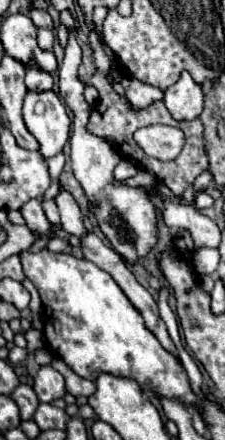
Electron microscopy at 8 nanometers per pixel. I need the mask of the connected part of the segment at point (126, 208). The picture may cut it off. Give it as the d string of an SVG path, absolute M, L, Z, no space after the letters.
M75 29L69 31L69 43L65 47L65 61L59 71L59 95L73 111L73 133L71 133L71 161L73 161L73 173L79 179L85 195L93 203L93 213L97 215L99 227L105 233L105 237L111 241L115 251L127 261L133 263L139 257L143 257L155 243L157 243L157 215L155 207L149 201L149 195L139 187L125 187L115 185L113 169L121 161L119 153L115 153L113 145L107 145L101 137L95 137L93 133L87 133L87 121L91 115L91 107L85 101L85 85L81 83L77 75L77 67L81 63L81 47L75 39Z

